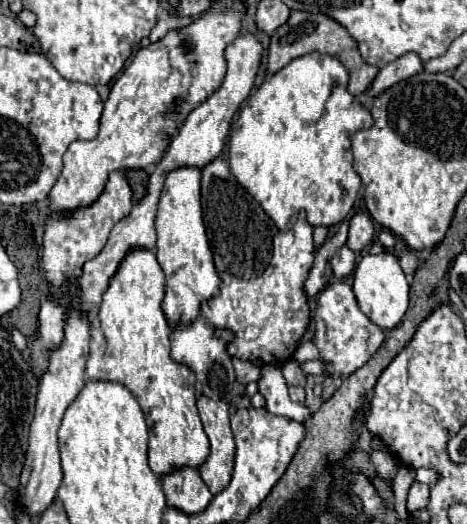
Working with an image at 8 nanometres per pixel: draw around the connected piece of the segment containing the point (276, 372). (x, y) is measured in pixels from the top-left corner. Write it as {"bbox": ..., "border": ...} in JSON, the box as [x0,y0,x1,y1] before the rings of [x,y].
{"bbox":[258,366,310,422],"border":[[[264,366],[262,378],[258,380],[258,390],[266,398],[266,410],[272,414],[280,414],[298,422],[306,422],[310,418],[310,410],[304,404],[294,404],[288,398],[288,382],[284,380],[278,366]]]}

